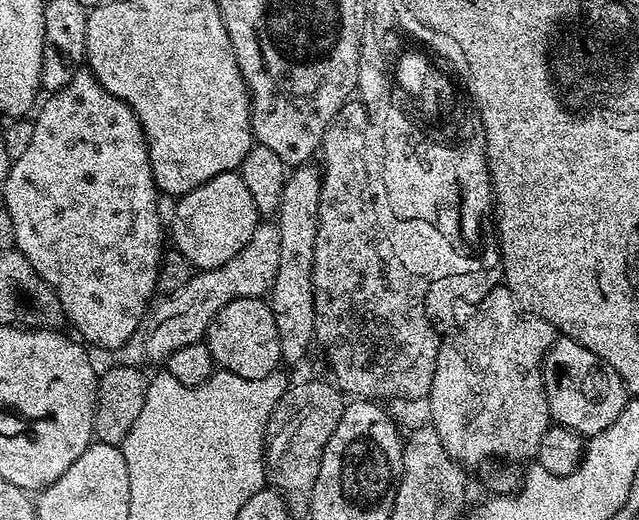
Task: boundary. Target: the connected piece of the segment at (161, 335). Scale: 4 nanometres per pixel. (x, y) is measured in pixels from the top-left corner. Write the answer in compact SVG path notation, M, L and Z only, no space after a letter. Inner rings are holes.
M261 223L256 226L254 235L250 235L250 243L246 243L230 263L193 272L186 287L155 302L143 330L145 355L152 361L164 363L178 347L204 341L214 315L222 311L226 303L234 299L263 298L272 288L274 275L278 275L278 227L275 223Z

